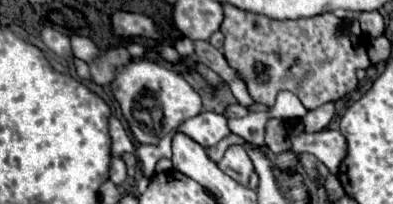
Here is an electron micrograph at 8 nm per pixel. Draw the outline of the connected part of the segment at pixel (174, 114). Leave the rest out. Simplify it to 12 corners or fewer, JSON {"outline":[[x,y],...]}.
{"outline":[[147,59],[111,91],[133,139],[157,145],[201,113],[185,77]]}

